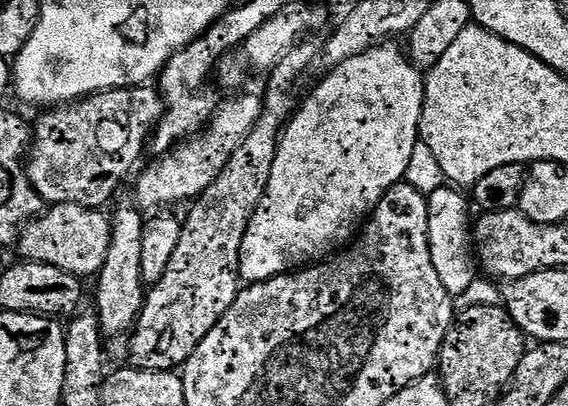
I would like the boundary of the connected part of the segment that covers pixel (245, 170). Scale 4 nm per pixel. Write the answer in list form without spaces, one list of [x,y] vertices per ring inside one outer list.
[[[310,38],[297,43],[295,48],[286,54],[286,58],[269,73],[264,102],[262,98],[262,107],[257,115],[256,123],[227,162],[227,173],[240,179],[228,183],[229,175],[222,173],[216,177],[214,184],[210,184],[210,188],[206,188],[204,194],[191,203],[192,211],[189,212],[188,219],[186,217],[183,219],[178,249],[174,251],[174,260],[170,260],[170,268],[166,268],[166,276],[162,276],[162,280],[158,280],[158,284],[151,287],[150,293],[145,297],[144,311],[140,314],[140,321],[134,333],[127,339],[129,340],[128,358],[132,361],[129,363],[135,369],[175,371],[183,367],[185,360],[194,352],[194,348],[198,348],[198,344],[202,344],[210,328],[214,328],[220,323],[222,316],[226,316],[226,312],[240,294],[242,236],[246,236],[246,228],[258,208],[264,186],[269,180],[279,136],[298,108],[298,102],[295,102],[288,92],[297,86],[303,72],[310,69],[317,58],[319,60],[321,57],[321,43],[318,44],[312,40],[314,39]]]

